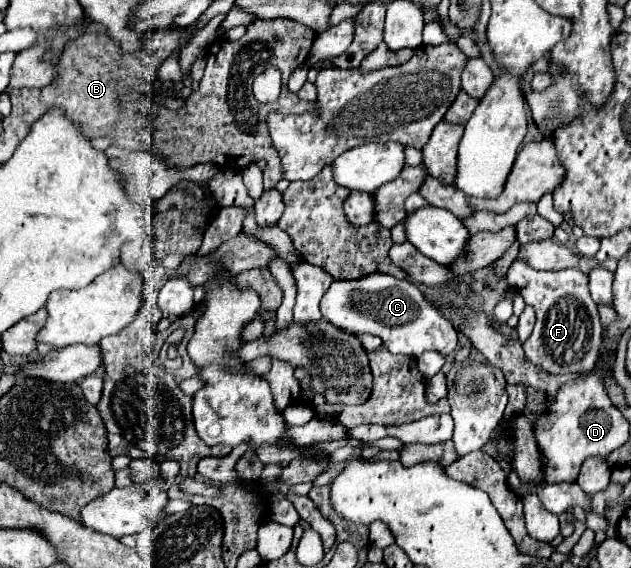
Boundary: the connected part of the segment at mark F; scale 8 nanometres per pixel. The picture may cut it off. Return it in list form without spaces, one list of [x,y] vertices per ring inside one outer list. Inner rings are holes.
[[[516,259],[506,279],[508,285],[518,289],[524,301],[536,309],[534,331],[522,343],[526,357],[550,375],[590,373],[600,359],[602,325],[596,303],[588,291],[588,277],[580,269],[564,269],[558,273],[536,271],[522,259]]]

